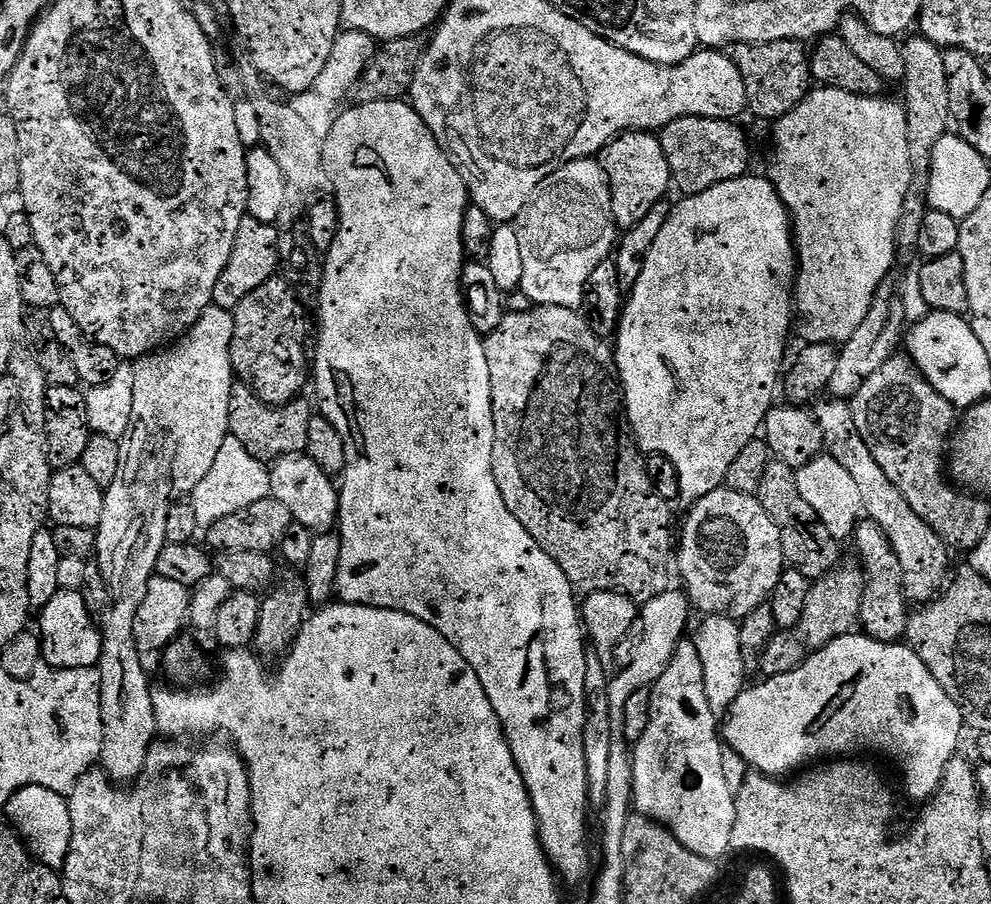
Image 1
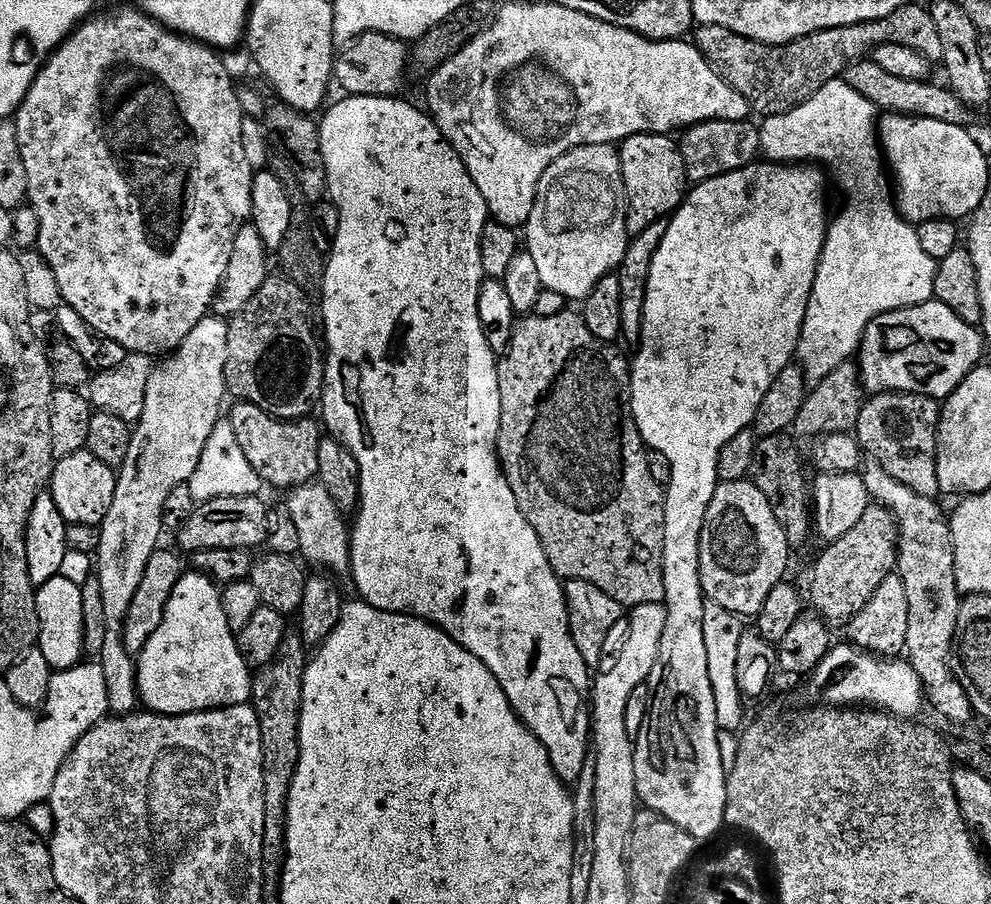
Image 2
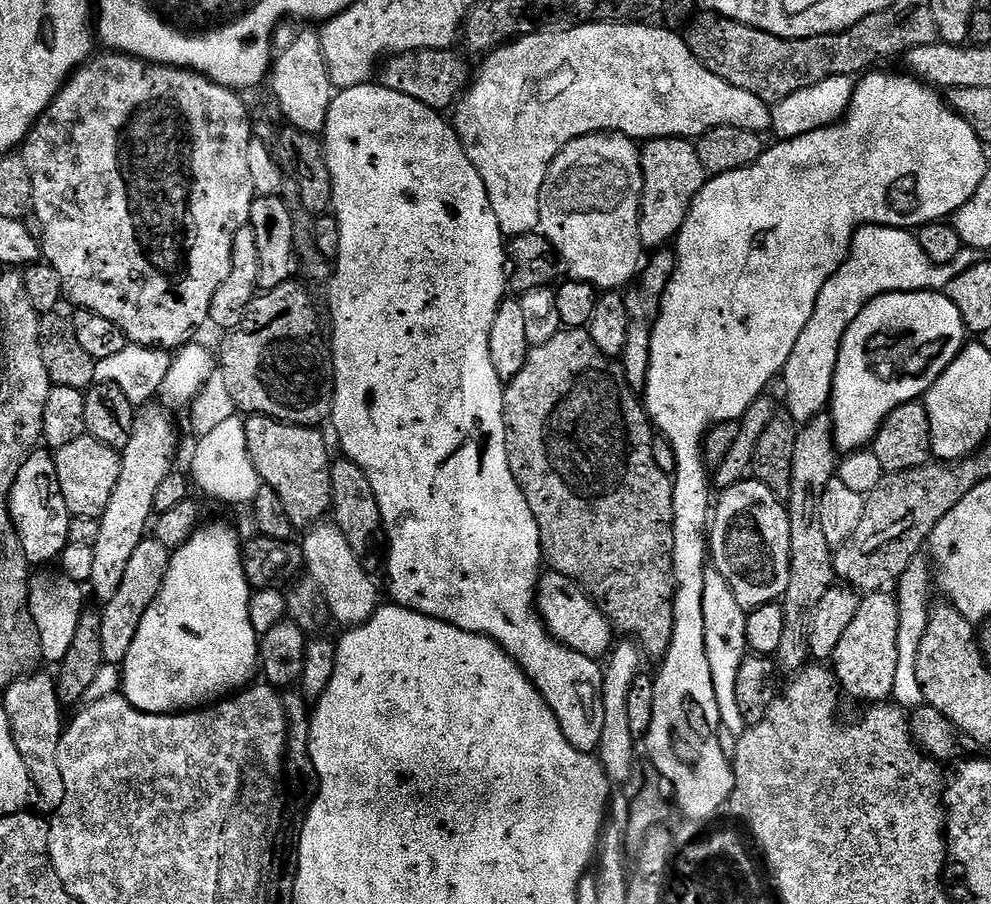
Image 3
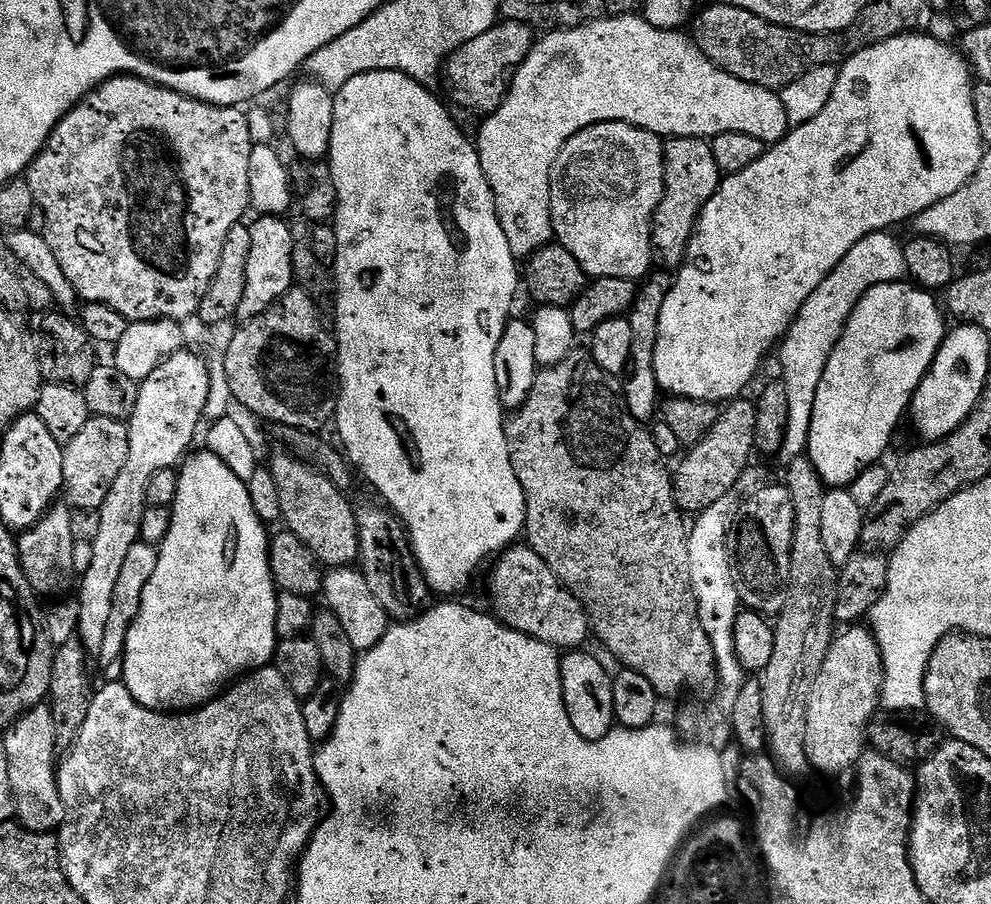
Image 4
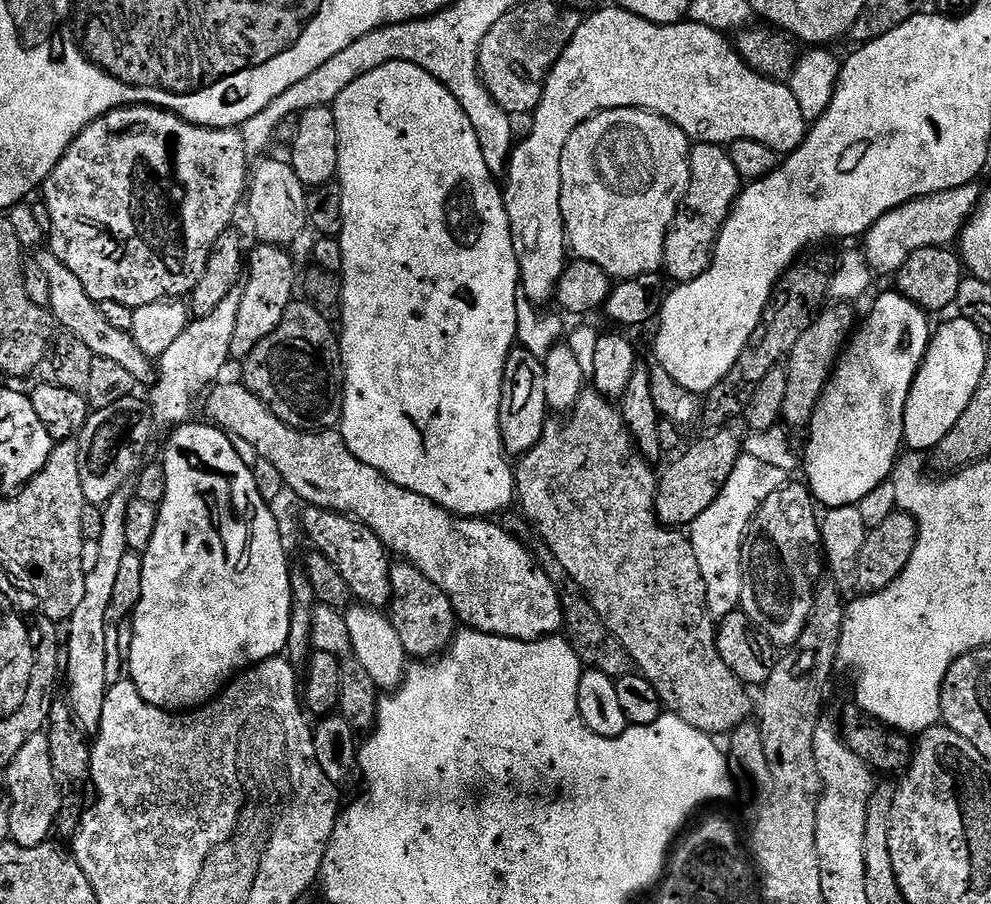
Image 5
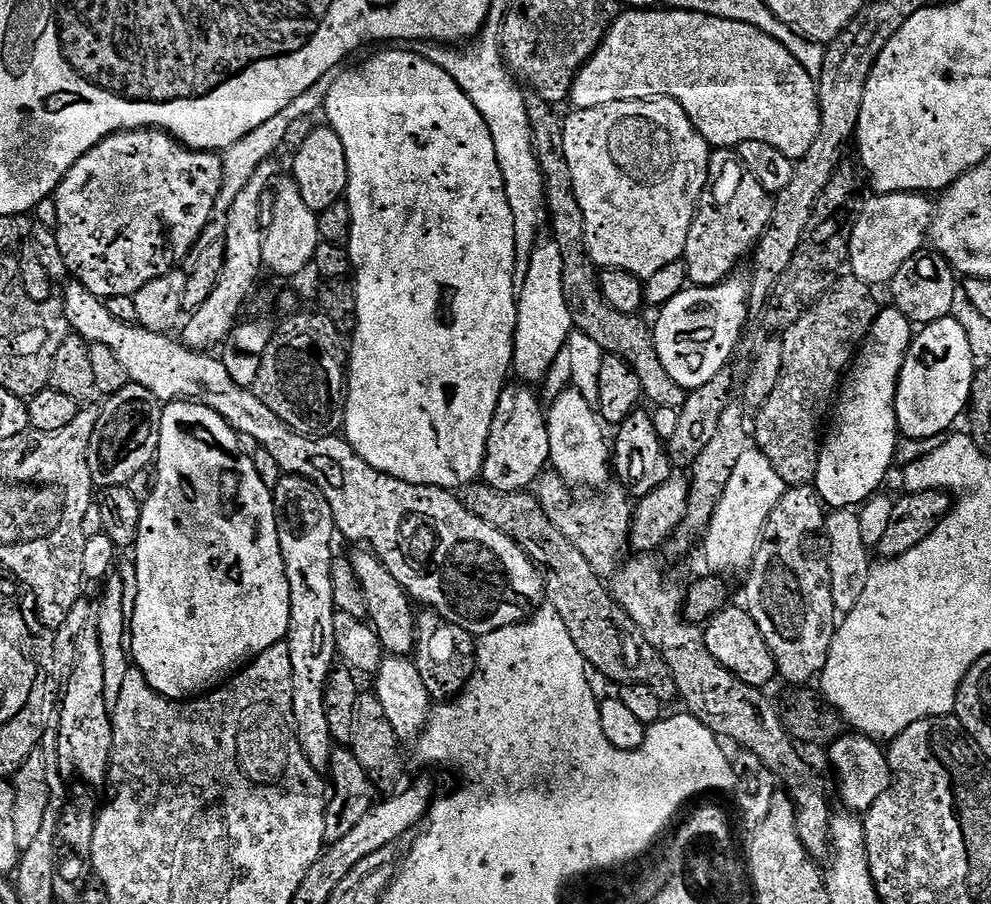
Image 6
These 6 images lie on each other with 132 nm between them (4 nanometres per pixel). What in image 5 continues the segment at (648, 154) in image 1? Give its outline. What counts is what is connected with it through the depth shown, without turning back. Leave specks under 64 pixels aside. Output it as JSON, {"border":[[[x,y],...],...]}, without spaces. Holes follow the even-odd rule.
{"border":[[[693,143],[688,153],[688,161],[690,186],[686,190],[680,209],[672,219],[664,243],[662,268],[667,279],[676,284],[690,282],[708,269],[712,260],[712,249],[717,236],[720,235],[720,227],[728,220],[728,213],[732,211],[732,206],[742,191],[740,175],[738,170],[734,170],[734,162],[730,162],[727,147]]]}

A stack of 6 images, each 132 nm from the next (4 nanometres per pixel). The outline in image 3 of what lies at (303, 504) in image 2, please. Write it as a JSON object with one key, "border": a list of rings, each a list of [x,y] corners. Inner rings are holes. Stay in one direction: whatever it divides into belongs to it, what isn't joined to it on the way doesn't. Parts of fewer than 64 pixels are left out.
{"border":[[[333,522],[313,524],[303,533],[302,549],[307,575],[322,590],[326,598],[328,615],[333,621],[344,624],[345,629],[364,624],[381,607],[380,592],[368,577],[365,561],[358,559],[342,530]]]}

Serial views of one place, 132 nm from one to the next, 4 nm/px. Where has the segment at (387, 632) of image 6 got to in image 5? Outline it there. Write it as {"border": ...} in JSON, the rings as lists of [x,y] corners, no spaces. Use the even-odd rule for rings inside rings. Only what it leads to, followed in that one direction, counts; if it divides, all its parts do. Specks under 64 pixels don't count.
{"border":[[[305,507],[304,532],[312,539],[311,547],[320,552],[338,570],[345,579],[351,595],[359,603],[368,604],[372,608],[387,609],[392,602],[390,586],[390,553],[384,544],[355,516],[346,516],[342,512],[331,512],[329,508]]]}

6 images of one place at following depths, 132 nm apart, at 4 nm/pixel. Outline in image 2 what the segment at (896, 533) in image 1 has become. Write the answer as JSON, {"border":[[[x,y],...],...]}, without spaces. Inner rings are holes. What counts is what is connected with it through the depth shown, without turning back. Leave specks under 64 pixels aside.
{"border":[[[875,462],[863,465],[862,475],[866,482],[866,490],[869,497],[879,507],[886,509],[889,516],[896,519],[898,533],[898,547],[896,549],[896,572],[903,578],[906,586],[906,599],[910,605],[910,626],[906,626],[906,663],[918,674],[921,686],[924,687],[924,695],[927,703],[940,716],[945,716],[952,724],[968,724],[974,720],[972,703],[966,698],[966,690],[957,680],[955,671],[950,667],[950,661],[954,656],[954,641],[956,627],[958,626],[958,614],[960,613],[960,601],[962,593],[956,587],[956,563],[954,562],[954,538],[952,537],[952,525],[949,517],[944,516],[942,509],[936,505],[937,501],[930,496],[923,496],[910,486],[902,486],[898,478],[890,478],[886,470]]]}

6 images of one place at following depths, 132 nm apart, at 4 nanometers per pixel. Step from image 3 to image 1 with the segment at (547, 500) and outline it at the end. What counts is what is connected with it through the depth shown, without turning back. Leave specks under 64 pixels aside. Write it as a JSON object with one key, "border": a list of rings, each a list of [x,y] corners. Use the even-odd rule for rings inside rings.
{"border":[[[541,304],[533,306],[526,314],[514,314],[513,312],[505,314],[498,327],[493,332],[487,333],[484,349],[486,350],[486,362],[490,362],[490,390],[492,391],[492,413],[494,414],[492,473],[494,474],[494,482],[498,482],[498,490],[502,494],[502,502],[506,502],[506,510],[510,510],[510,514],[514,514],[514,518],[518,518],[518,522],[522,522],[522,526],[526,526],[530,538],[534,538],[534,542],[538,542],[538,546],[542,546],[542,550],[546,550],[546,554],[550,554],[550,558],[554,558],[558,562],[562,574],[566,574],[566,578],[571,582],[573,589],[581,590],[580,588],[584,588],[583,591],[585,593],[621,592],[624,596],[628,596],[631,600],[637,602],[658,598],[658,594],[669,591],[668,571],[673,571],[674,568],[674,532],[671,532],[668,527],[672,524],[673,505],[669,501],[663,500],[657,492],[653,492],[650,486],[650,474],[646,474],[646,466],[644,465],[645,453],[640,445],[636,443],[636,438],[632,435],[632,425],[628,423],[628,409],[624,406],[624,388],[620,384],[620,371],[616,365],[616,354],[613,345],[605,337],[594,334],[594,330],[590,330],[588,321],[584,319],[577,309]]]}

